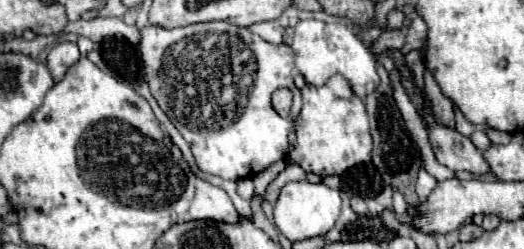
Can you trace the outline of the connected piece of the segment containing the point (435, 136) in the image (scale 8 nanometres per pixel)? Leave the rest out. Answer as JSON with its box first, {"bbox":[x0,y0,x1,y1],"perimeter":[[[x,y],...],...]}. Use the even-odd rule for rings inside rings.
{"bbox":[425,110,489,174],"perimeter":[[[431,110],[425,114],[425,122],[429,124],[429,140],[433,152],[443,166],[451,170],[467,170],[471,174],[489,172],[489,164],[481,150],[477,150],[467,136],[459,134],[457,130],[439,130],[439,126],[431,122]]]}

